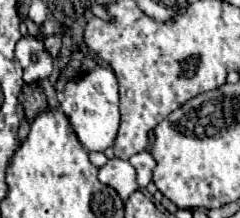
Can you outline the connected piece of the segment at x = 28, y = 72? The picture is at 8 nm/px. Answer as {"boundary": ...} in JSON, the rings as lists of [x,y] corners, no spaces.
{"boundary":[[[25,18],[24,22],[28,26],[30,38],[22,38],[16,46],[16,58],[24,68],[24,82],[44,80],[52,72],[52,58],[44,50],[44,44],[38,36],[38,26],[28,18]]]}

